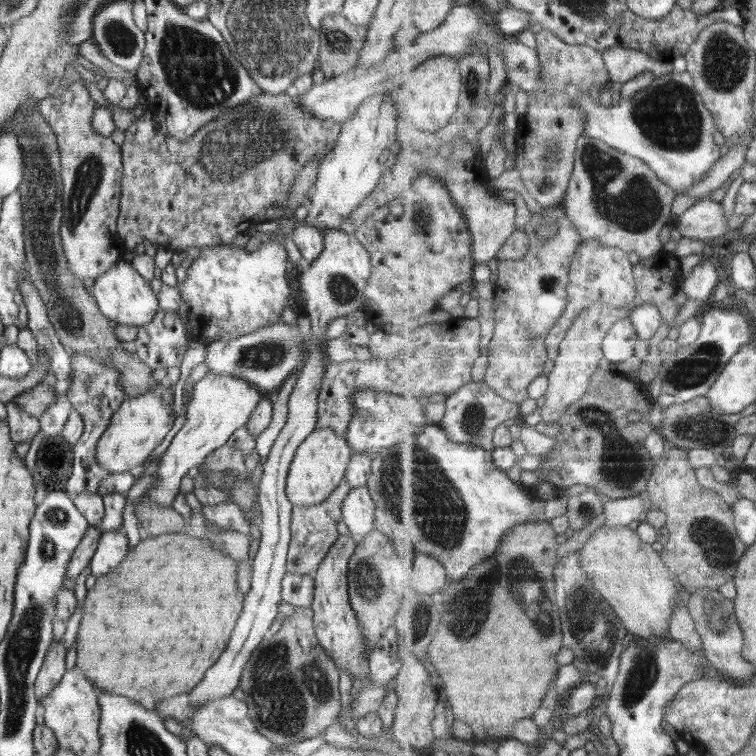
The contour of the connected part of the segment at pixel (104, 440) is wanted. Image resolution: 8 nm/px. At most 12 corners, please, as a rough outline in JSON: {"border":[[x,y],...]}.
{"border":[[174,391],[126,398],[96,446],[108,473],[143,466],[174,426]]}

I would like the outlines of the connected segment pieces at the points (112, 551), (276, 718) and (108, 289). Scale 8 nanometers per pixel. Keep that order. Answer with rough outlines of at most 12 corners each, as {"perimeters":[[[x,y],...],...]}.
{"perimeters":[[[122,529],[102,533],[89,566],[96,578],[128,554]],[[296,607],[246,661],[248,716],[275,745],[339,718],[339,671]],[[132,262],[95,279],[92,296],[116,324],[148,324],[159,300]]]}

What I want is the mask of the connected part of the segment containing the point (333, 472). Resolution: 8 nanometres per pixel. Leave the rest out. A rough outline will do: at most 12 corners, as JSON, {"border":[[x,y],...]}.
{"border":[[315,429],[285,488],[296,507],[325,502],[344,479],[349,447]]}

